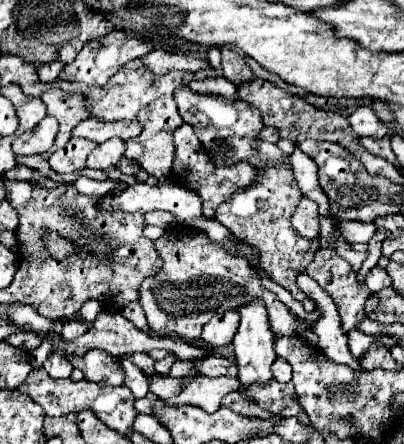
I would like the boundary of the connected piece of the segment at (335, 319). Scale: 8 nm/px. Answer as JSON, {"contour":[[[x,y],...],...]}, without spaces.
{"contour":[[[308,275],[298,277],[298,285],[302,291],[306,291],[310,297],[316,297],[318,313],[322,313],[322,319],[312,325],[312,331],[320,337],[318,347],[328,359],[338,364],[352,367],[356,373],[360,373],[360,361],[352,357],[348,349],[348,335],[340,327],[340,313],[336,309],[336,303],[326,297],[326,293],[312,281]]]}

